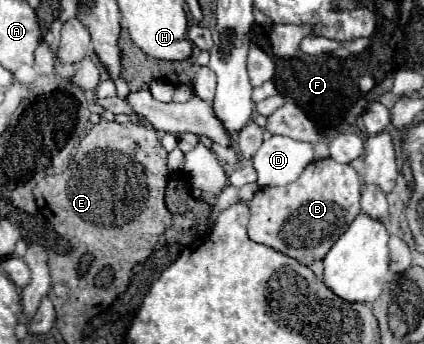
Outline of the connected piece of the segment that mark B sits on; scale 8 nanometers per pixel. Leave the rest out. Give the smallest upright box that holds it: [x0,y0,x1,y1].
[249,158,361,266]

